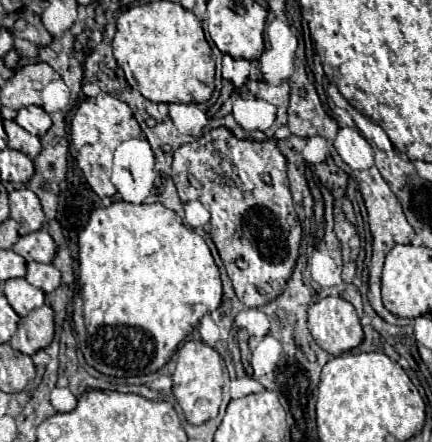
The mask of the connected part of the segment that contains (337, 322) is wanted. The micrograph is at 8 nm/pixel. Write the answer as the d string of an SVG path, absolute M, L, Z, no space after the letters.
M327 296L309 306L309 332L317 344L339 356L363 342L363 328L351 302L341 296Z

